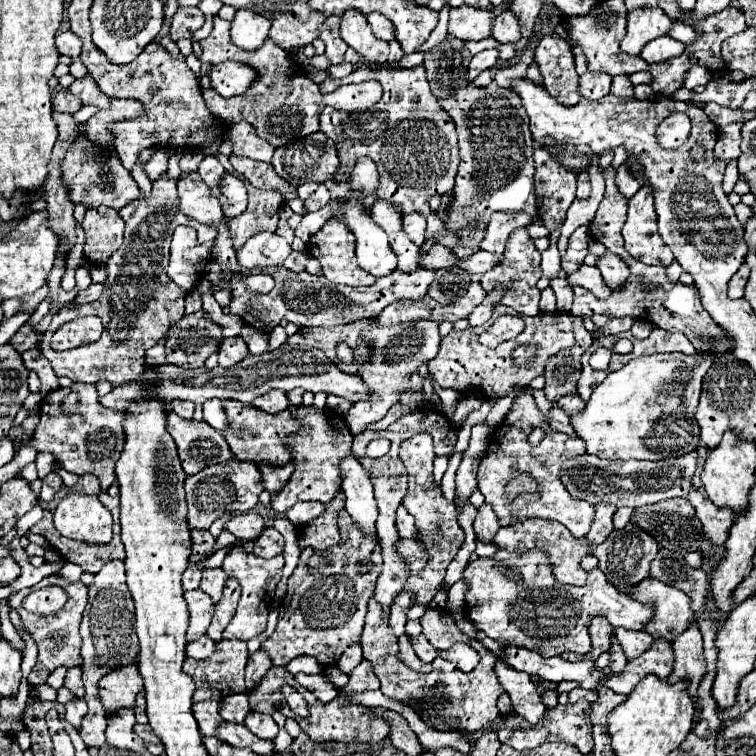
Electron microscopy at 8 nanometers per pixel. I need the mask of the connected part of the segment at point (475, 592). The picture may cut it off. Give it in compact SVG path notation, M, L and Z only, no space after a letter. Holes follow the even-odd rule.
M498 550L492 558L478 558L478 560L470 562L470 564L466 566L466 570L464 570L464 578L466 578L466 582L470 584L470 590L466 592L466 612L468 612L470 620L472 620L474 624L478 624L478 628L480 628L486 636L490 636L492 640L496 640L500 646L522 646L522 648L536 650L536 652L540 652L542 656L560 656L560 654L564 654L564 652L568 652L568 650L570 650L570 652L578 652L578 654L588 654L588 652L590 652L588 624L590 624L590 620L592 620L594 616L606 616L606 618L608 618L608 622L610 622L614 628L622 626L622 628L626 628L626 630L644 630L644 624L650 620L650 614L652 614L650 606L642 606L642 604L638 604L638 602L634 602L634 600L626 598L624 594L618 594L618 590L616 590L612 584L608 584L606 576L602 574L602 570L600 570L600 568L594 568L594 570L590 570L590 572L588 572L588 582L586 582L584 586L558 584L558 580L554 578L554 572L552 572L552 564L548 562L546 552L542 552L542 550L528 550L526 554L516 554L516 552L508 552L508 550ZM496 562L504 562L504 564L512 566L514 570L518 570L518 572L522 574L522 580L524 580L524 582L522 582L522 584L516 584L510 576L504 576L504 574L500 574L498 570L494 570L494 564L496 564Z

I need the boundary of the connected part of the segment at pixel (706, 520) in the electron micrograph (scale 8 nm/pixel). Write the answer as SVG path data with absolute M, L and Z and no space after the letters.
M690 486L688 502L694 506L696 518L702 522L704 534L712 540L714 546L722 546L728 538L728 530L732 526L734 512L728 508L714 506L714 502L710 502L710 498L700 494L694 486Z

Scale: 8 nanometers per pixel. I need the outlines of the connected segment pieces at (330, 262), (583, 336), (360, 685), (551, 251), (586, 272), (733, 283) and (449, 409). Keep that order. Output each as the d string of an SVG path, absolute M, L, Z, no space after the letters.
M328 218L328 222L308 240L308 252L322 264L322 272L330 282L368 286L376 280L358 266L354 256L354 234L338 218Z
M580 316L574 318L572 326L574 326L574 336L576 336L574 348L562 350L558 356L552 356L546 364L544 394L550 402L556 402L558 398L566 394L576 392L576 384L580 378L580 368L582 368L580 356L592 344L592 334L584 328L584 320Z
M362 660L350 674L350 682L342 688L342 692L368 692L368 690L380 690L378 678L370 666L370 662Z
M552 232L548 238L550 238L550 248L546 252L542 252L542 262L540 262L540 268L542 268L542 274L546 278L556 278L560 274L560 254L558 254L558 248L556 248L556 240L558 240L558 234L560 232Z
M582 264L574 274L568 276L568 284L589 289L596 297L601 299L605 299L612 294L612 290L602 280L598 266Z
M742 264L740 270L728 282L728 298L744 298L744 286L748 282L748 274L750 274L750 268Z
M428 375L428 377L434 382L432 383L434 392L439 396L442 402L445 415L447 415L448 418L451 418L458 404L457 396L459 393L453 389L440 387L439 384L432 379L431 375Z

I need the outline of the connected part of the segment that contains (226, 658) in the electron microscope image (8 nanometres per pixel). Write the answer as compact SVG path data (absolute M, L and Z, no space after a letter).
M220 640L216 644L216 652L212 658L206 660L194 660L194 658L186 658L184 662L184 670L186 674L190 674L196 682L196 692L194 692L194 702L202 702L202 700L218 700L222 702L222 698L236 694L236 692L244 692L244 668L246 668L246 660L248 660L248 652L246 652L246 642L242 640Z

